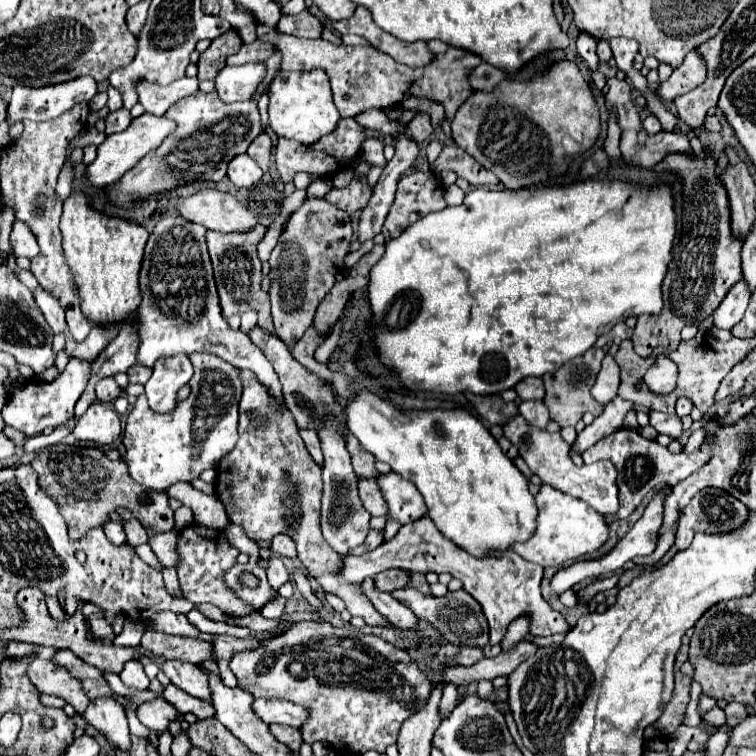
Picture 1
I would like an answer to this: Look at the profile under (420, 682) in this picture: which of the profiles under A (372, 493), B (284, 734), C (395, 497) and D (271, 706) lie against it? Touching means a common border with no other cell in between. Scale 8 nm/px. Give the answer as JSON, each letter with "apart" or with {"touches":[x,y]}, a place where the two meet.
{"A":"apart","B":{"touches":[302,735]},"C":"apart","D":{"touches":[289,701]}}

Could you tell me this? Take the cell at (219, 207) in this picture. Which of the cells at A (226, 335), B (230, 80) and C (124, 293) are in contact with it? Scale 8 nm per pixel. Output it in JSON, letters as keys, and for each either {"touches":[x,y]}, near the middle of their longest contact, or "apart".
{"A":{"touches":[191,221]},"B":"apart","C":"apart"}

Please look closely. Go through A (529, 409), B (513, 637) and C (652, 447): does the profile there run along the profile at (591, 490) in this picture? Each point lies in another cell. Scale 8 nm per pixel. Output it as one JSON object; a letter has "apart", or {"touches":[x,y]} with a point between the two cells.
{"A":{"touches":[530,423]},"B":"apart","C":{"touches":[616,482]}}

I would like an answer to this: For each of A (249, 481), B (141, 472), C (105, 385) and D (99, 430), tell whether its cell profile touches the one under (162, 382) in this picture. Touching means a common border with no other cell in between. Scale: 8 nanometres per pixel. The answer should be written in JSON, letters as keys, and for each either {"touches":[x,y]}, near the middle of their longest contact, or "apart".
{"A":"apart","B":{"touches":[155,410]},"C":"apart","D":"apart"}

